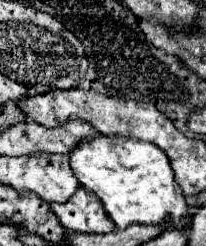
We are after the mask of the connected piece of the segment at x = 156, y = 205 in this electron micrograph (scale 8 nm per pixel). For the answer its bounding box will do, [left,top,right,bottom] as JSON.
[70,137,190,229]

